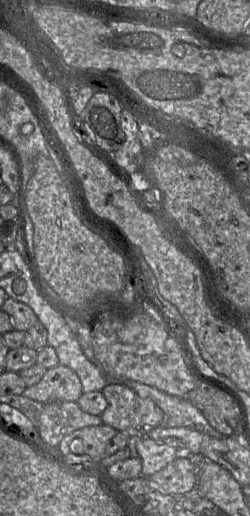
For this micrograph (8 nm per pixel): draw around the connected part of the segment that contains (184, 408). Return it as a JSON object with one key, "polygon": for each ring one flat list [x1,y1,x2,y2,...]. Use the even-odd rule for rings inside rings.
{"polygon":[[132,380,116,382,123,382,123,384,133,389,139,396,153,400,166,415,166,422,161,426,186,427,214,438,225,437,209,424,201,411,186,397,173,396,153,386]]}

